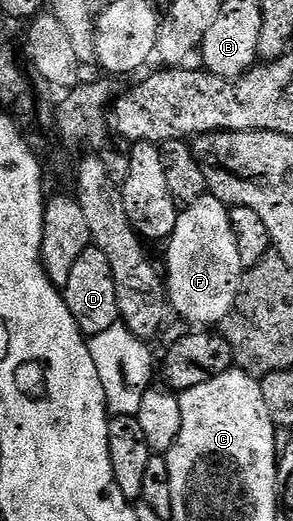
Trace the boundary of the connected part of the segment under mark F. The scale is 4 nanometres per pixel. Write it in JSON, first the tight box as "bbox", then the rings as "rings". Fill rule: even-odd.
{"bbox":[164,194,244,327],"rings":[[[212,194],[201,195],[192,205],[183,208],[176,223],[176,229],[167,240],[166,271],[164,267],[164,286],[167,302],[174,310],[194,327],[212,327],[221,324],[231,312],[238,296],[239,283],[244,270],[236,248],[234,234],[231,231],[229,208]]]}

